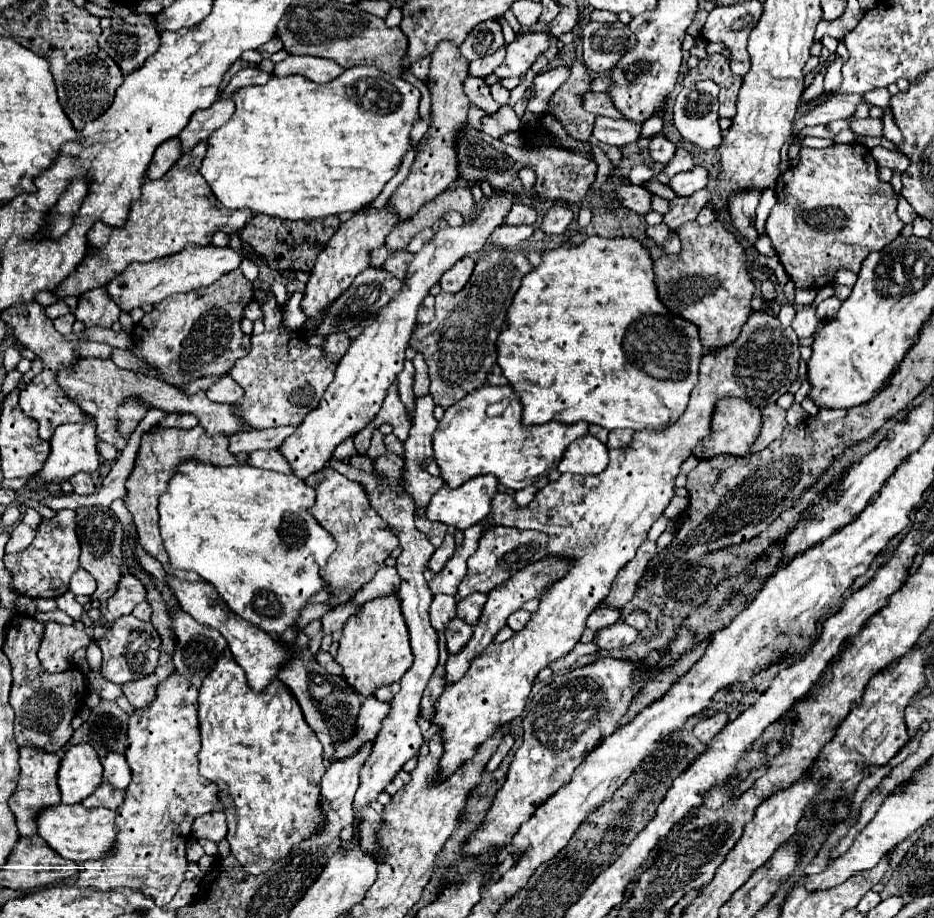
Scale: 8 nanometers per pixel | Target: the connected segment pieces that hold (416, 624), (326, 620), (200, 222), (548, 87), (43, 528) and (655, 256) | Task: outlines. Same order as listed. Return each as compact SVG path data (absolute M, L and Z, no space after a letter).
M335 457L329 461L329 465L339 471L341 475L345 475L347 479L361 483L371 507L387 521L387 525L391 527L391 531L397 535L403 551L397 557L397 571L401 575L401 587L397 591L397 597L401 601L401 613L405 617L407 629L409 629L409 641L411 641L411 651L413 651L413 665L409 667L409 671L401 677L401 691L393 697L391 701L391 711L389 715L383 719L383 727L379 731L379 735L373 741L371 753L365 759L361 771L359 771L359 779L361 785L357 789L355 795L355 807L361 805L369 805L371 801L377 799L377 795L383 791L383 787L387 787L391 783L391 779L397 775L397 771L401 771L403 763L411 757L415 757L419 753L419 747L423 745L421 739L421 731L417 727L417 715L419 715L419 701L421 701L421 693L427 687L431 673L437 667L439 661L439 649L437 649L437 631L431 627L429 623L429 603L433 601L433 593L427 587L427 581L423 577L423 571L427 569L429 557L433 555L435 547L429 543L427 535L423 535L417 527L415 527L415 501L413 497L405 491L403 487L403 473L401 473L401 481L397 487L391 487L389 481L385 479L383 473L375 471L375 473L365 473L361 469L355 469L351 465L343 465L343 461L337 461Z
M343 603L343 605L337 605L335 609L331 609L329 613L325 613L321 617L321 623L323 623L323 631L325 633L333 633L337 629L343 629L345 623L349 621L349 617L357 611L359 605L355 603Z
M201 141L193 151L181 155L181 159L157 181L145 181L141 189L141 199L131 205L129 217L123 227L105 227L95 223L87 233L89 251L77 269L57 287L55 295L79 297L89 289L105 287L115 275L119 275L133 261L153 261L159 257L173 255L185 245L211 245L215 231L235 233L241 231L249 221L249 211L227 211L213 199L209 185L199 173L201 159L205 157L207 143Z
M555 67L543 75L535 75L535 79L533 79L535 97L527 103L527 109L533 113L543 113L551 95L565 83L567 77L569 77L567 67Z
M69 509L59 511L53 519L43 519L37 527L37 537L21 553L7 553L3 557L11 573L11 587L19 595L31 599L57 599L69 591L69 579L79 569L79 539L75 535L75 513Z
M689 221L685 227L681 227L681 231L677 231L677 235L683 245L679 255L661 255L661 249L647 237L641 241L641 245L645 249L649 247L649 255L653 259L659 301L667 307L669 313L683 317L699 329L705 355L713 349L721 349L733 343L739 337L743 323L753 311L751 297L755 283L747 273L749 261L743 247L721 221L713 221L707 227L699 227L697 221Z

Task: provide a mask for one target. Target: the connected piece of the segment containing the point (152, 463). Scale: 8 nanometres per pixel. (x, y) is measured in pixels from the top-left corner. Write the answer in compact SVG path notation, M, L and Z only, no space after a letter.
M201 425L193 427L193 429L161 429L161 427L153 427L149 431L143 433L141 437L141 445L137 451L137 459L135 459L135 469L127 479L127 495L125 495L125 507L129 509L129 513L133 515L133 521L137 525L139 531L139 541L141 547L155 557L167 573L175 573L179 579L185 581L199 581L201 577L197 577L195 573L187 573L187 571L177 571L171 567L167 551L163 547L163 539L159 533L159 513L157 513L157 499L161 495L161 491L165 491L167 481L173 473L173 469L183 463L185 459L197 457L205 463L211 465L237 465L239 459L227 449L229 447L229 439L225 435L217 435L217 437L209 437L205 433L205 429Z

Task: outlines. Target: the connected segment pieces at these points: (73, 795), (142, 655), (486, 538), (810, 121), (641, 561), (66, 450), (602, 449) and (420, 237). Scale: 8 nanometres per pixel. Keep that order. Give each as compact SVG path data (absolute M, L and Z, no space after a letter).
M73 745L61 759L59 767L61 803L75 805L87 799L103 781L103 767L89 745Z
M123 615L115 619L107 631L107 635L97 639L99 649L103 651L103 675L111 683L127 683L133 679L139 679L141 675L149 675L157 667L157 657L159 657L159 635L151 623L137 621L133 615Z
M511 527L487 529L479 541L479 549L469 557L467 575L461 581L457 595L461 599L465 599L467 595L471 595L475 591L489 593L491 589L499 587L507 579L511 579L519 569L543 559L545 547L547 547L547 535L541 535L539 531L519 531L519 529L511 529Z
M839 91L829 93L823 103L815 105L805 115L801 115L801 117L795 119L795 123L793 123L793 135L791 137L799 135L803 127L827 125L831 121L845 119L845 117L853 115L859 101L863 101L859 95L849 95L849 93L839 93Z
M647 541L637 549L635 559L631 559L629 565L625 565L623 571L617 575L609 597L605 599L605 605L623 607L625 603L629 603L633 599L637 583L643 577L643 573L647 569L647 563L655 557L655 553L657 553L655 545L647 545Z
M93 419L83 423L59 425L49 445L51 445L49 459L39 473L39 477L45 483L69 479L79 471L93 473L99 467Z
M583 435L565 449L563 459L557 469L561 473L595 475L607 467L607 461L609 461L607 445L603 445L593 435Z
M423 229L423 233L417 233L417 235L411 239L411 243L407 245L407 251L415 253L417 249L421 249L421 247L429 241L429 237L433 237L433 229Z

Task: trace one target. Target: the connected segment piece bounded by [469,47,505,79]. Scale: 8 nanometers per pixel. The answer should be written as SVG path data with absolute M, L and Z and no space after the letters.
M501 47L501 51L497 51L495 55L489 55L489 57L477 59L477 61L471 61L469 63L469 75L471 77L485 79L485 77L489 77L489 75L495 73L495 69L503 63L503 59L505 59L505 47Z

